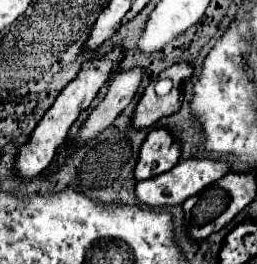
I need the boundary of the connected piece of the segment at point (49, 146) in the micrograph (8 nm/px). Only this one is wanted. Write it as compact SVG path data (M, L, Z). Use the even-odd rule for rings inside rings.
M113 45L111 51L109 51L105 57L101 57L101 59L91 59L91 61L85 61L85 63L83 63L79 75L59 93L59 97L57 97L57 101L53 103L53 107L45 113L45 117L41 119L41 123L35 127L33 137L29 139L29 143L21 147L21 151L19 151L19 155L17 155L17 173L19 173L21 177L31 179L31 177L39 175L41 171L45 171L45 169L51 165L57 147L59 147L59 145L65 141L65 137L67 137L69 127L71 127L73 121L79 117L79 113L85 111L85 109L91 105L91 101L95 99L95 95L99 93L99 89L109 81L109 77L119 69L119 63L121 63L123 55L125 55L123 49L121 49L119 45Z

